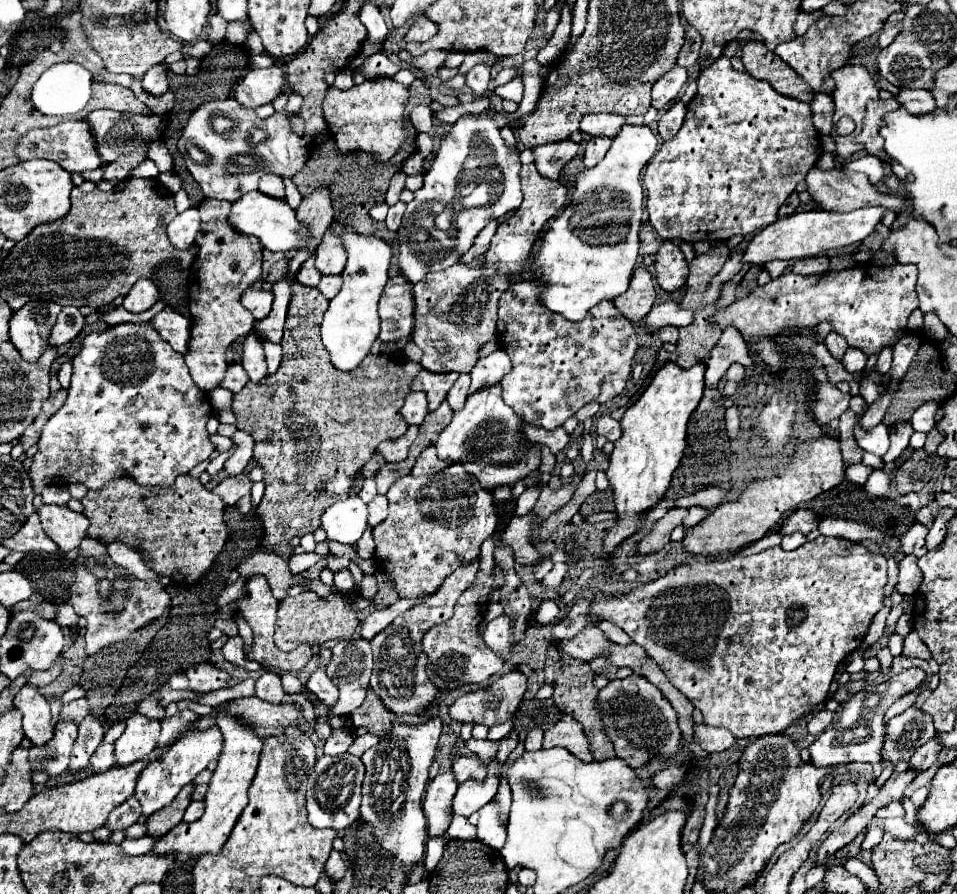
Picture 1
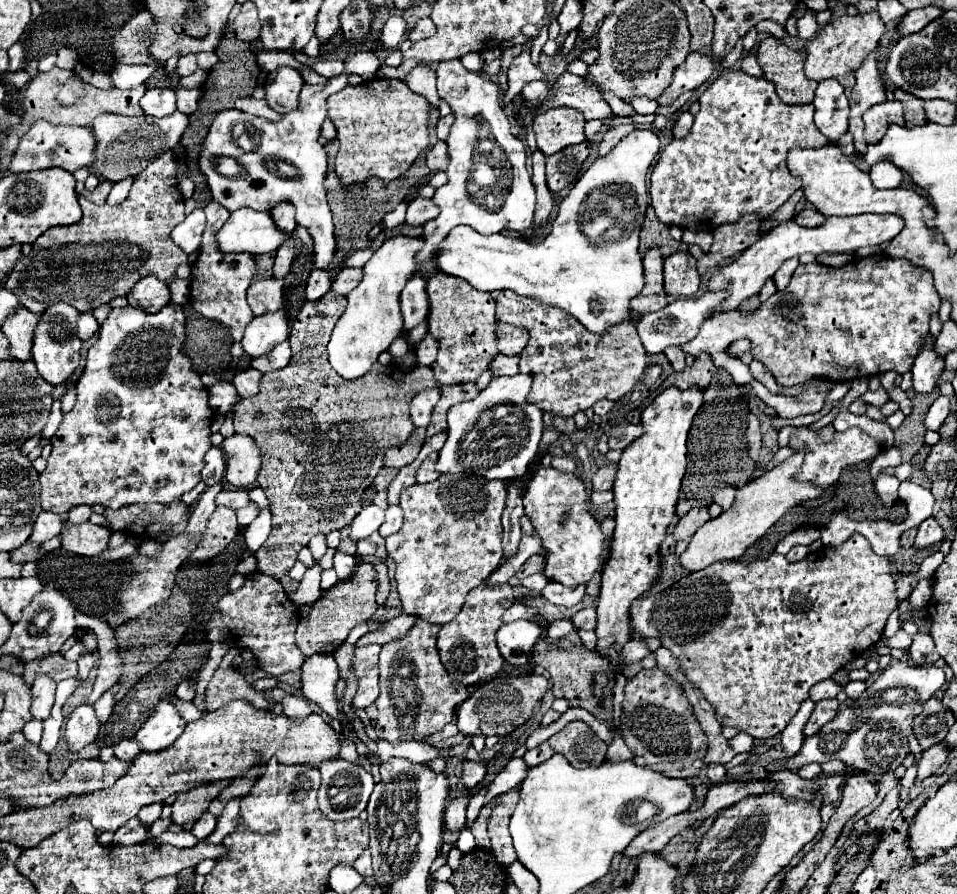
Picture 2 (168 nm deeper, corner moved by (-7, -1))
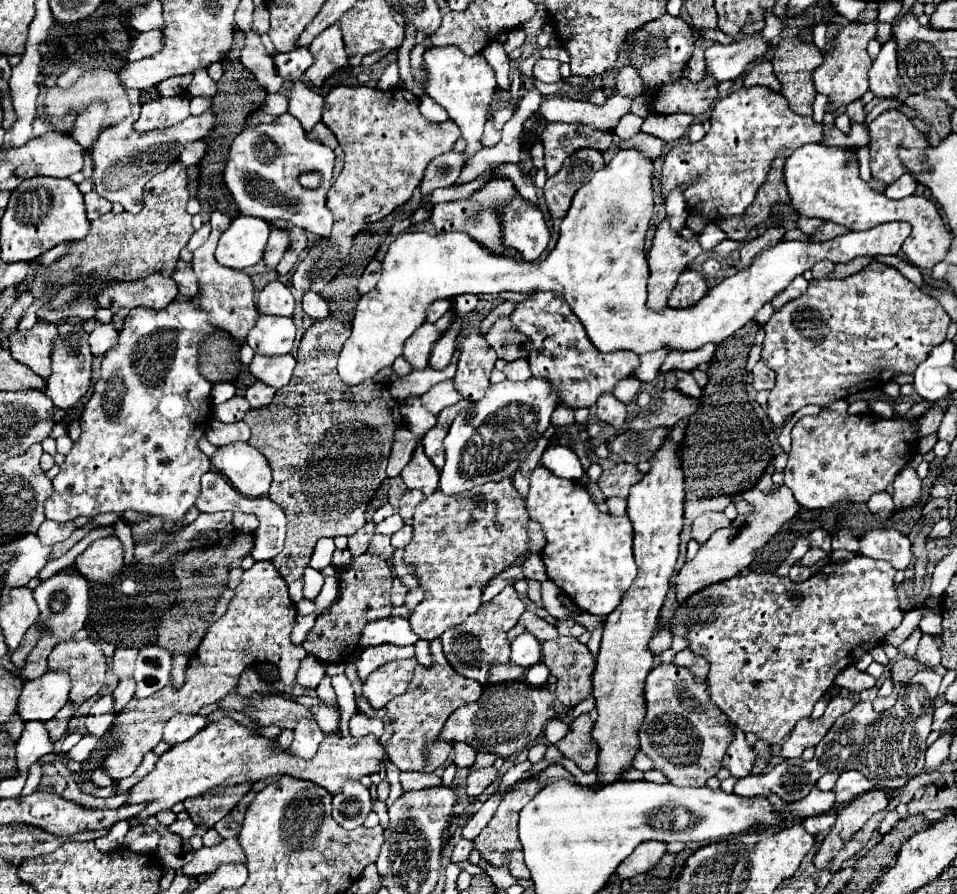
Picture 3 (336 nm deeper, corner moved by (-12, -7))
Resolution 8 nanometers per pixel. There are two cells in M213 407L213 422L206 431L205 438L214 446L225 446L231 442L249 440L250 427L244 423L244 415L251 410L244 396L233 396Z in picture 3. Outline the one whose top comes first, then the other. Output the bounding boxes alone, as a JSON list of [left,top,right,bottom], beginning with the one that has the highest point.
[[213,396,251,423],[205,419,250,446]]

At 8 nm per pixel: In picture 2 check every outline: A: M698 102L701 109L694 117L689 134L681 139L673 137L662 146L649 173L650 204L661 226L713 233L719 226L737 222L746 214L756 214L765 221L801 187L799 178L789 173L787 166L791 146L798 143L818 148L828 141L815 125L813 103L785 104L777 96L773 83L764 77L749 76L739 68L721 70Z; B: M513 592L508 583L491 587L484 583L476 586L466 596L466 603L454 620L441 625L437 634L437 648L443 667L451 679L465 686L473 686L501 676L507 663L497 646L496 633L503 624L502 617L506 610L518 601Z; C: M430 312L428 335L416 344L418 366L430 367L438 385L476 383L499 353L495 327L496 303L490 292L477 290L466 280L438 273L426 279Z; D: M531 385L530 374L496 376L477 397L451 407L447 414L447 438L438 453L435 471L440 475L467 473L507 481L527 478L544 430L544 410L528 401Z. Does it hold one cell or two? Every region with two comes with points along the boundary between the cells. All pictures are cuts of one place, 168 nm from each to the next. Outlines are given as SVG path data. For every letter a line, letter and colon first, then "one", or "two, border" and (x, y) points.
A: one
B: one
C: two, border (428, 335), (431, 335), (438, 344), (434, 362), (429, 366)
D: one

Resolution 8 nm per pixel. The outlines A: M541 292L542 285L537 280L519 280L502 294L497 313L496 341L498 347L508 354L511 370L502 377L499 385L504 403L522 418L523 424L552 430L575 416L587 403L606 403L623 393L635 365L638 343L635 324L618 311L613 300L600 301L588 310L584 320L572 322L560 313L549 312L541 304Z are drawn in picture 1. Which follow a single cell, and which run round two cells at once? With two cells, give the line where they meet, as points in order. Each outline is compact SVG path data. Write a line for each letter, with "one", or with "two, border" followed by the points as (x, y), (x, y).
A: one

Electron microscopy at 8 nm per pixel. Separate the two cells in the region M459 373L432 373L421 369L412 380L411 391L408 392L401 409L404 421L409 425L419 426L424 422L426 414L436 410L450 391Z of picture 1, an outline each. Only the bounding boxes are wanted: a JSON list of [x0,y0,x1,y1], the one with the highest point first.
[[411,369,459,412],[401,391,429,426]]

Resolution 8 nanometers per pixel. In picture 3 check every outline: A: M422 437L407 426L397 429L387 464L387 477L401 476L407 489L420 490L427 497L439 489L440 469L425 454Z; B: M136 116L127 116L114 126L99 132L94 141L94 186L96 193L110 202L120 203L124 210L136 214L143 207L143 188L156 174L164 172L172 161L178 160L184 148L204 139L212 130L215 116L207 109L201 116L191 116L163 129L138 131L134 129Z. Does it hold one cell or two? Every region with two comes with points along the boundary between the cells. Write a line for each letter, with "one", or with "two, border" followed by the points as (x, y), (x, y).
A: two, border (420, 442), (399, 472), (400, 475)
B: one

